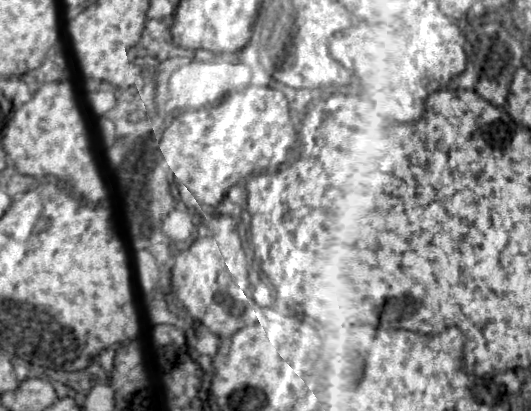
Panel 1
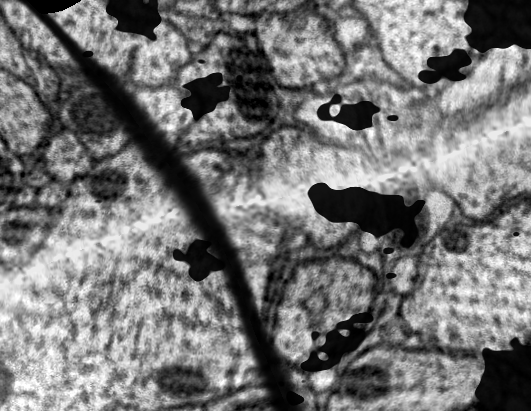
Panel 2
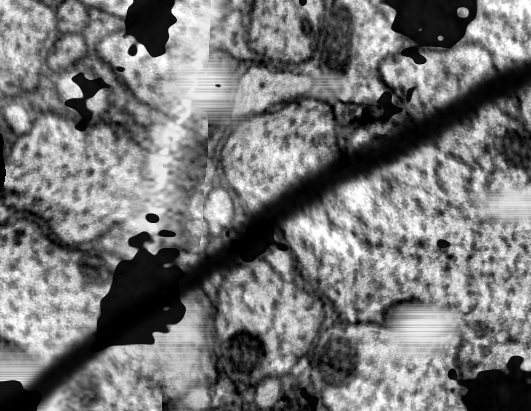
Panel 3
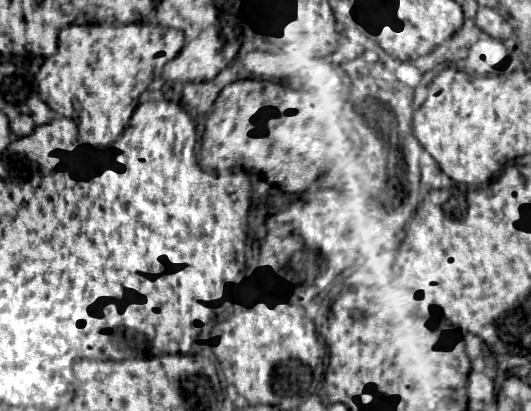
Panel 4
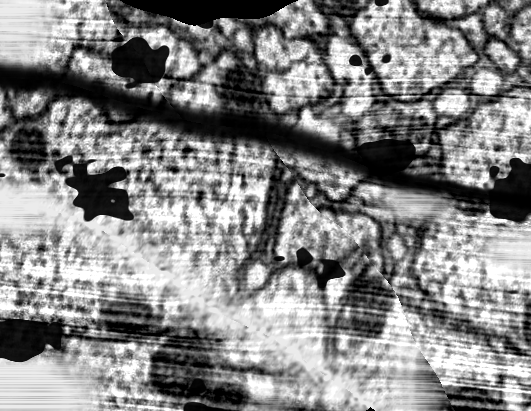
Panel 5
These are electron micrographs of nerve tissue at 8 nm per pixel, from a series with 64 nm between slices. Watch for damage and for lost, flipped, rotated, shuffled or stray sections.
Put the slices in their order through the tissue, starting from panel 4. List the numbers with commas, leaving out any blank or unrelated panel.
4, 3, 1, 2, 5

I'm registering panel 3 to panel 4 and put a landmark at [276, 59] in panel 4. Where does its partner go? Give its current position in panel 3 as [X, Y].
[294, 79]

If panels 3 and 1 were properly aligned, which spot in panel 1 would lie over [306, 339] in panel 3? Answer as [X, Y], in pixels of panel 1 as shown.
[306, 360]

